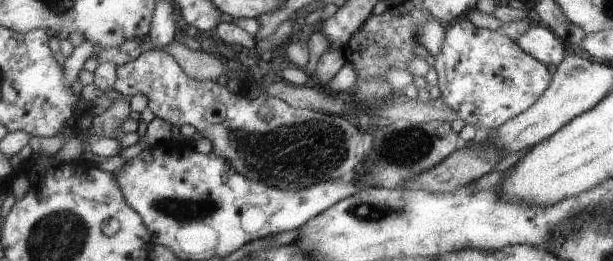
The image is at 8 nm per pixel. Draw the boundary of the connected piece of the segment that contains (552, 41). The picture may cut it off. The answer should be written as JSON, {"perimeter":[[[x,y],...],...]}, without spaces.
{"perimeter":[[[531,26],[526,33],[522,33],[516,39],[516,43],[522,51],[546,65],[558,67],[562,59],[567,57],[563,42],[550,29],[544,27]]]}

